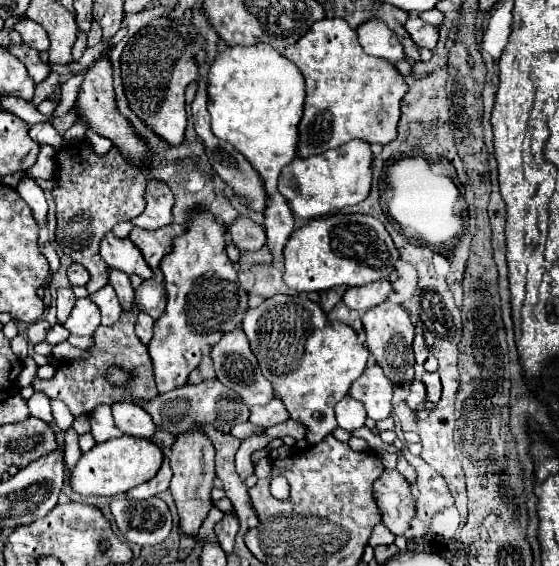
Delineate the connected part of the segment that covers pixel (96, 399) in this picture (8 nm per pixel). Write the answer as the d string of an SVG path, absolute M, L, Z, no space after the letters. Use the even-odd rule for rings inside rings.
M135 308L133 312L123 312L121 318L109 328L99 326L99 330L95 330L95 334L93 334L95 346L89 350L91 356L87 360L63 364L51 380L35 378L33 388L45 392L49 398L61 398L73 416L89 414L99 404L111 406L113 402L131 402L131 396L139 398L139 400L155 398L157 386L155 386L155 378L153 378L153 362L147 354L147 348L141 344L141 340L135 334L137 314L139 314L139 308ZM111 366L117 366L129 374L127 384L115 384L113 386L107 380L107 370Z

